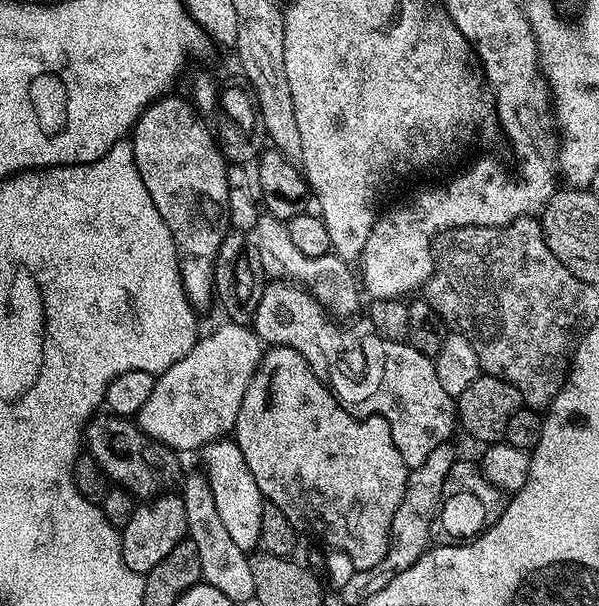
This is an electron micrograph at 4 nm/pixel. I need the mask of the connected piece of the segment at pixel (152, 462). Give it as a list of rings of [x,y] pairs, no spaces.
[[[112,415],[101,416],[94,416],[93,420],[85,426],[83,445],[87,453],[94,457],[95,462],[98,463],[114,486],[126,489],[137,499],[152,499],[158,496],[166,487],[172,486],[169,484],[177,477],[177,460],[179,460],[178,454],[174,450],[148,437],[138,427],[136,420],[128,417],[114,417]]]

